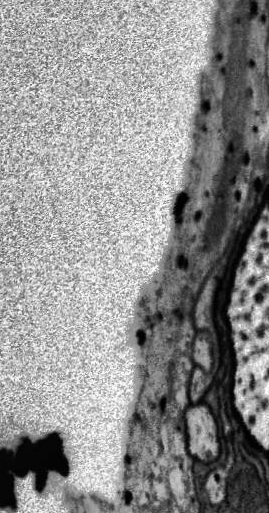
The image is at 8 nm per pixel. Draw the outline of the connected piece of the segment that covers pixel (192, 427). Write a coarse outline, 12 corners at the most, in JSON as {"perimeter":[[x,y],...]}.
{"perimeter":[[201,402],[185,412],[187,450],[199,462],[219,456],[219,430]]}

